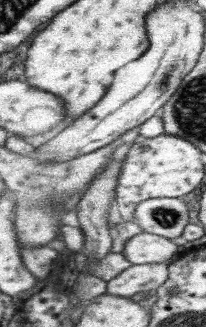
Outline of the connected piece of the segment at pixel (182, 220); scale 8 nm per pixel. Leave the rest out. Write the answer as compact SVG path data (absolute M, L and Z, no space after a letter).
M183 198L145 200L135 208L133 224L141 226L143 232L179 242L179 236L189 224L189 212Z

